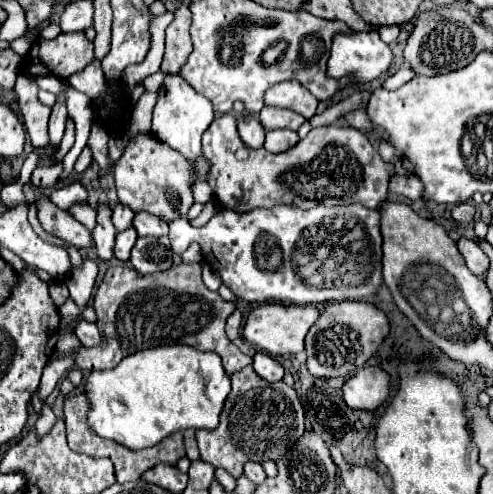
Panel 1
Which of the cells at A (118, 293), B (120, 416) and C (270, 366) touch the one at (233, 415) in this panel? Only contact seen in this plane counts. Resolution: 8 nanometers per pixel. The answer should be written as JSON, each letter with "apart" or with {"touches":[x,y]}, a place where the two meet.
{"A":{"touches":[239,370]},"B":{"touches":[221,410]},"C":{"touches":[261,378]}}

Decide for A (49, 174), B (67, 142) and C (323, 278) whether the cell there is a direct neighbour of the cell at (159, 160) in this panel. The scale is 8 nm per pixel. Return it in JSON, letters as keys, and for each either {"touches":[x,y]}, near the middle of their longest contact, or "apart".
{"A":"apart","B":"apart","C":{"touches":[176,218]}}

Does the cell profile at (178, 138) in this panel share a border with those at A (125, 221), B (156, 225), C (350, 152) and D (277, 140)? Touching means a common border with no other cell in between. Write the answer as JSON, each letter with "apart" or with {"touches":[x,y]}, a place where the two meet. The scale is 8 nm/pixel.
{"A":"apart","B":"apart","C":{"touches":[203,134]},"D":"apart"}

